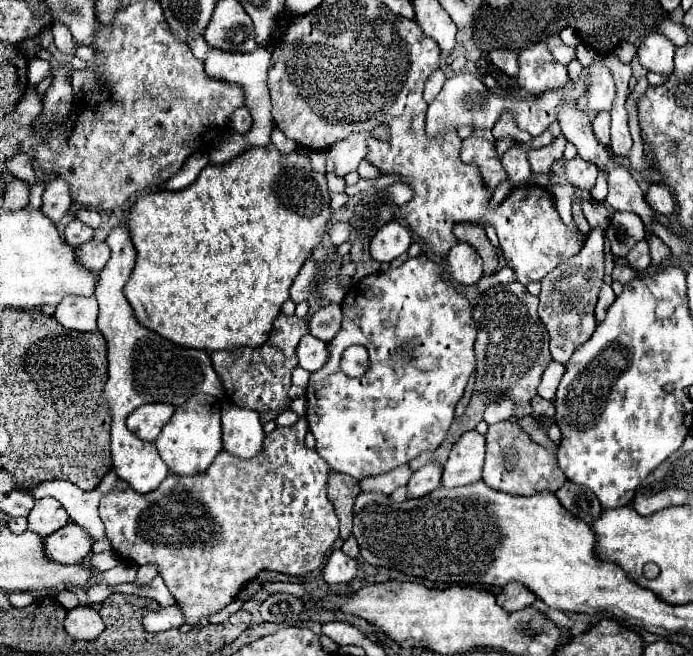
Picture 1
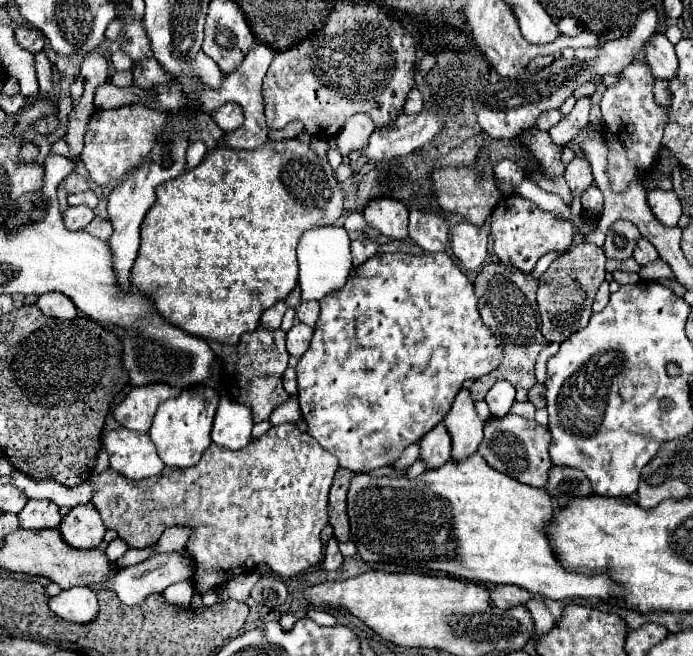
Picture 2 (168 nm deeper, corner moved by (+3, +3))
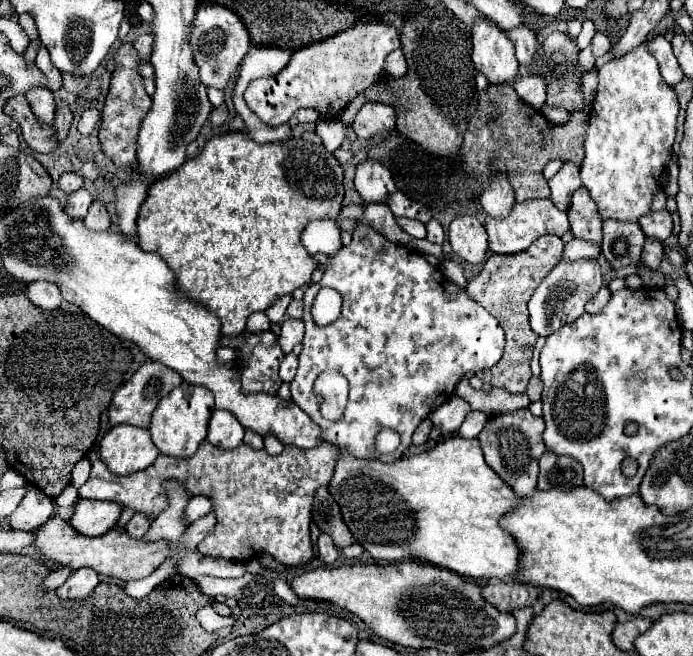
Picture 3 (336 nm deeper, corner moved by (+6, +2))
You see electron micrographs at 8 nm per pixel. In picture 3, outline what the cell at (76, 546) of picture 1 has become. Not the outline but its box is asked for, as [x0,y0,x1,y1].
[70,500,122,536]

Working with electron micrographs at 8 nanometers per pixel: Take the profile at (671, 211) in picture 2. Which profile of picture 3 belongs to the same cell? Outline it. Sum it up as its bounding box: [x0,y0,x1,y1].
[640,210,672,242]

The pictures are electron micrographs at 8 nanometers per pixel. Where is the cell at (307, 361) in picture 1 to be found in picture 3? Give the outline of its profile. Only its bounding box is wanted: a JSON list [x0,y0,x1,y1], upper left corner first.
[280,318,304,354]

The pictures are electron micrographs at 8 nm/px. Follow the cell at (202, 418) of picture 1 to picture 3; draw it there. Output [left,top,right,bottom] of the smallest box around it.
[150,382,214,458]

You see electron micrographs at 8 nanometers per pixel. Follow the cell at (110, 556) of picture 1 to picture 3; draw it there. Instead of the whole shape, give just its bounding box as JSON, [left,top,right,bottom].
[126,514,154,538]

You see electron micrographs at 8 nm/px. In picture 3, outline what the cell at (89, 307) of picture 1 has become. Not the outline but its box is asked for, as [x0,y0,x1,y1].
[26,282,62,310]

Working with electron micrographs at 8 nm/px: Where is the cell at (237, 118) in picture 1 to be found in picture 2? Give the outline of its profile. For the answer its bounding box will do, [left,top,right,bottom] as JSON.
[211,103,243,133]

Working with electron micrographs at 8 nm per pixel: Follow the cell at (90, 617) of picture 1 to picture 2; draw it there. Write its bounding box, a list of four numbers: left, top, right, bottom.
[49,587,99,625]

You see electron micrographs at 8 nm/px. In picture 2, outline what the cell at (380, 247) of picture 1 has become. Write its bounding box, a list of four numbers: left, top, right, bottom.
[363,199,409,241]

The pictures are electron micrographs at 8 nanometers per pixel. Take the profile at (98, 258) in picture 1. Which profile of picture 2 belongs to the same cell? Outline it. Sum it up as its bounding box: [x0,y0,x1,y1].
[85,217,111,241]

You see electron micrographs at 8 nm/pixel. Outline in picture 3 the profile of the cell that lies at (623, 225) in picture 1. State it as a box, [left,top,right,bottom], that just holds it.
[602,220,646,270]

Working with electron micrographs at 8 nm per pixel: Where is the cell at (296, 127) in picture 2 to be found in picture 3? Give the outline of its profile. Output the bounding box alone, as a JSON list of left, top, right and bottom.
[288,110,320,126]

